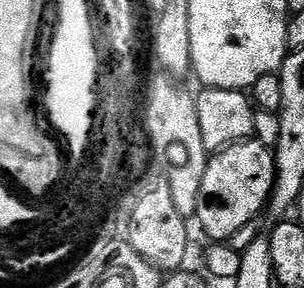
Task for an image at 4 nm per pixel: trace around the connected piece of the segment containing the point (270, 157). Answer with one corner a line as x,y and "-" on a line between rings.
256,139
240,141
229,145
220,153
210,156
207,171
203,171
203,187
199,187
199,203
195,214
195,221
201,224
201,229
207,236
213,237
214,242
225,243
240,231
244,225
249,225
268,206
269,197
273,194
273,178
277,173
275,153
270,146
259,143

